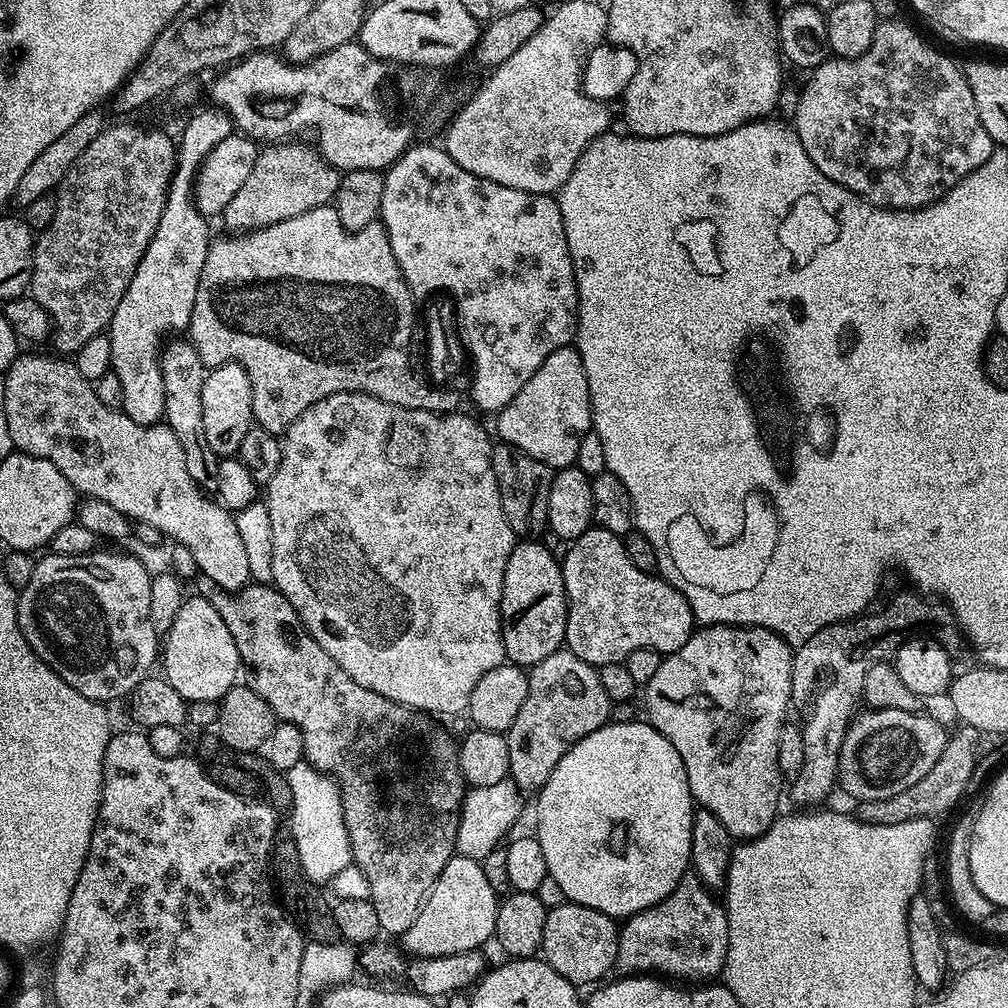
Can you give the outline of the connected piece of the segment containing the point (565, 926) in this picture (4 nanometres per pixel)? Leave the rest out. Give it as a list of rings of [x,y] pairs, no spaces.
[[[565,902],[556,908],[548,909],[540,952],[544,963],[549,964],[558,974],[562,974],[562,978],[577,986],[592,983],[595,985],[605,979],[603,976],[608,971],[616,968],[619,941],[620,930],[613,917],[590,906]]]

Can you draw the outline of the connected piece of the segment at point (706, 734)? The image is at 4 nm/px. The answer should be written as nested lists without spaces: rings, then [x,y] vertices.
[[[713,624],[693,631],[692,637],[676,652],[667,653],[661,659],[654,678],[643,689],[644,708],[648,711],[647,723],[657,728],[662,735],[678,750],[678,758],[682,758],[682,766],[686,766],[686,778],[692,791],[693,801],[703,811],[714,814],[722,826],[733,838],[747,842],[761,836],[778,818],[780,808],[780,731],[784,728],[784,715],[788,712],[788,703],[793,703],[792,690],[792,653],[793,649],[784,643],[784,637],[768,631],[766,628],[749,628],[730,624]]]

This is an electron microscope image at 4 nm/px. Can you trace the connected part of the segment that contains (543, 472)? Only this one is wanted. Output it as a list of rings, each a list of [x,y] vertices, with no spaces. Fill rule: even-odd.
[[[503,442],[492,445],[492,469],[498,482],[498,494],[502,502],[502,514],[512,527],[513,537],[540,538],[548,531],[548,495],[554,470],[538,458],[530,458],[522,450]]]

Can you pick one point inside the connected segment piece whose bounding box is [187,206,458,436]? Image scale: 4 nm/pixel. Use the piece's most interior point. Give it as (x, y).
(308, 308)

